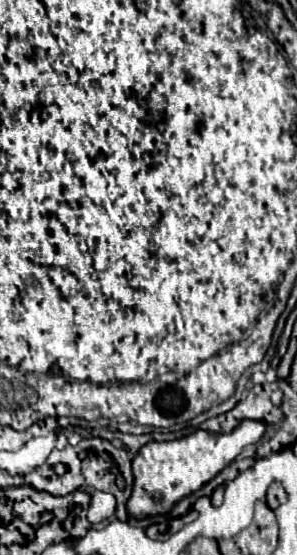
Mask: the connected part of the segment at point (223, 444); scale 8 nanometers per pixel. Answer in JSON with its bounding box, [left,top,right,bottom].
[127,420,269,520]

